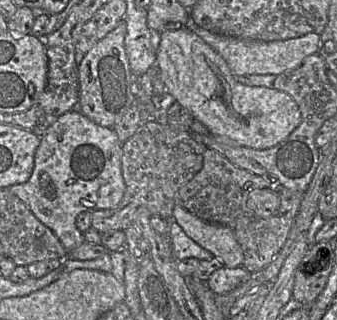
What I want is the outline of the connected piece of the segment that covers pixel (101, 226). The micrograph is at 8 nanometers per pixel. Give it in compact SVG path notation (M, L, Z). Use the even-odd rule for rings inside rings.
M155 121L143 122L134 135L122 143L121 169L125 193L117 207L92 212L91 227L99 233L124 231L134 225L138 207L146 206L151 216L173 219L175 195L202 168L207 147L199 144L191 132L175 130Z

